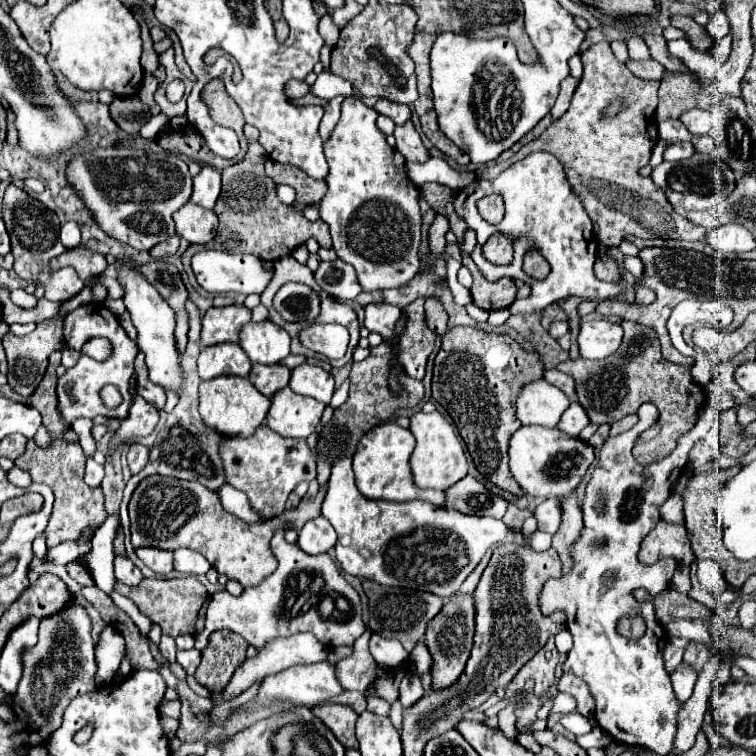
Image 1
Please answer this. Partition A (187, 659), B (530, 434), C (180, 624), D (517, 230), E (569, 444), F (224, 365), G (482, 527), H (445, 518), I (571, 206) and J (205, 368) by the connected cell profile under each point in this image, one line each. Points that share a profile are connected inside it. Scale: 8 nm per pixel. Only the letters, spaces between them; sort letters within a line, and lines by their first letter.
A
B E
C
D I
F J
G H

